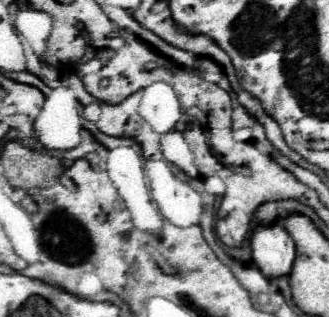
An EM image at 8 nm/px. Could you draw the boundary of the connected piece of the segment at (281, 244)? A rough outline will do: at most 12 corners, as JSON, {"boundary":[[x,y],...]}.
{"boundary":[[258,224],[250,238],[266,278],[290,272],[294,240],[280,224]]}

